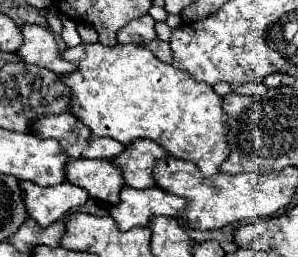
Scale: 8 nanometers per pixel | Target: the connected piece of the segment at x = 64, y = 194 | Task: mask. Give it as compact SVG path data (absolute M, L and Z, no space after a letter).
M23 181L23 199L29 215L41 225L49 227L57 219L61 219L69 209L85 205L89 193L83 187L77 187L69 181L55 187L39 187L35 183Z

